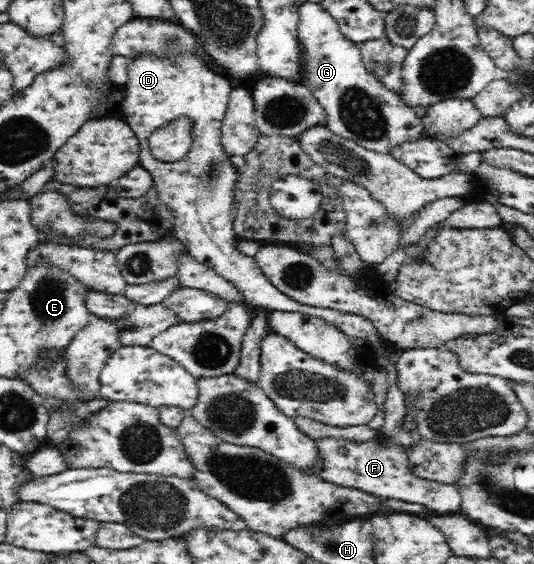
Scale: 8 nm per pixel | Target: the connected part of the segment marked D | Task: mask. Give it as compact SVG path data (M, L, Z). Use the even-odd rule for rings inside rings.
M140 56L138 59L130 61L126 86L128 95L122 100L122 112L127 117L127 124L134 130L138 141L140 141L140 146L142 147L141 166L158 181L158 186L156 187L159 188L160 197L175 212L176 229L174 234L188 246L191 256L202 264L206 264L218 271L224 278L236 283L240 291L246 295L249 307L264 307L269 311L302 311L318 315L328 322L334 323L342 332L351 336L352 340L355 340L361 347L373 350L378 345L387 355L389 348L379 344L380 335L371 318L356 313L342 312L336 308L313 307L294 300L291 296L280 292L268 280L268 277L261 271L255 257L246 256L238 250L238 238L233 230L232 202L232 187L237 176L234 173L235 167L229 162L229 156L222 151L220 144L221 127L235 87L234 84L230 84L224 76L217 75L208 68L203 68L199 64L199 60L196 60L193 56L186 56L178 63L172 64L165 60ZM178 119L188 120L188 123L192 125L189 134L189 139L191 140L189 152L184 158L170 163L159 160L151 152L149 140L160 128L168 127Z

